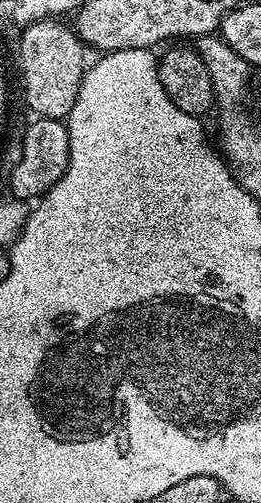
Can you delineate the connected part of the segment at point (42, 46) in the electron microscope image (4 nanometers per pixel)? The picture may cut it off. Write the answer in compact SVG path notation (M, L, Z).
M58 19L36 22L21 33L20 40L17 42L17 44L19 43L18 53L22 56L22 81L26 84L26 101L30 104L31 111L38 117L55 119L69 117L72 107L76 103L76 95L82 86L83 72L88 65L87 50L81 39L69 24L61 24L64 23Z

